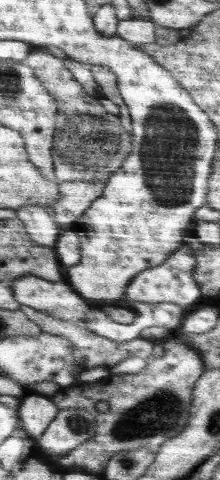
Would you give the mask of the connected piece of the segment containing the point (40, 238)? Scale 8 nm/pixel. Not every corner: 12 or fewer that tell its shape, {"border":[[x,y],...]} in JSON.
{"border":[[42,205],[20,207],[30,238],[54,250],[60,226]]}

